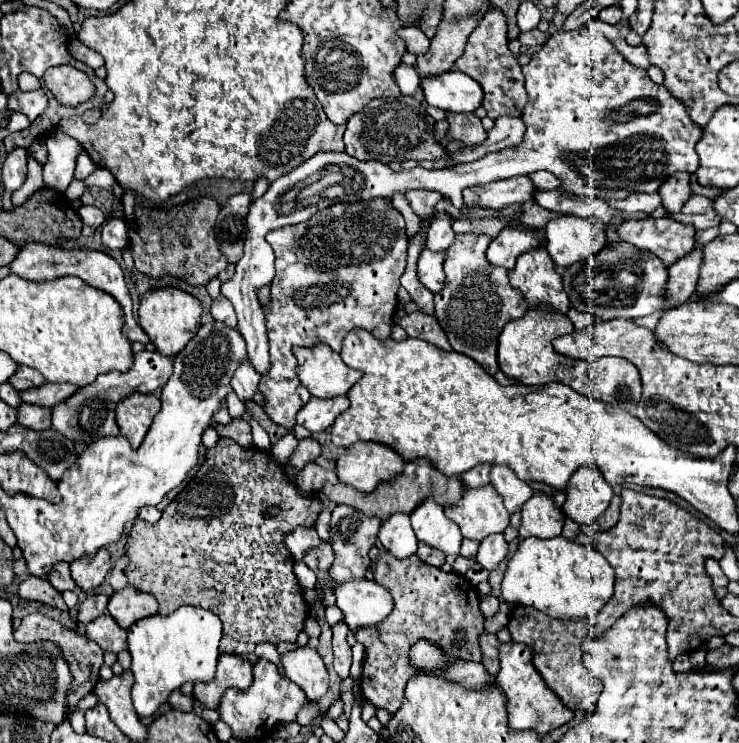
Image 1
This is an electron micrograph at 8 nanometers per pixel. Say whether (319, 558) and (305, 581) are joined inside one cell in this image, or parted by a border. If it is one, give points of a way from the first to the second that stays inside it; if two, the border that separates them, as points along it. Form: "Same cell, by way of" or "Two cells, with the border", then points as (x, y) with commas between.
Two cells, with the border (302, 560), (303, 562), (307, 563), (307, 566), (309, 566), (311, 570), (315, 571), (315, 574), (317, 575), (317, 578), (319, 580)

